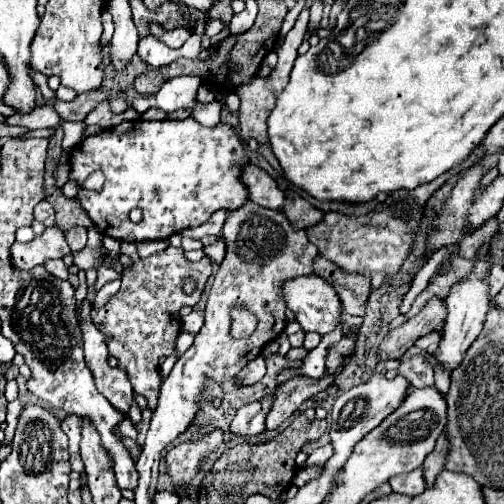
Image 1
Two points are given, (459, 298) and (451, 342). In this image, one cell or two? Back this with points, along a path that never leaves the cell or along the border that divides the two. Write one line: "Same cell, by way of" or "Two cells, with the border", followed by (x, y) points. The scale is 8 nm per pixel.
Same cell, by way of (458, 320)

